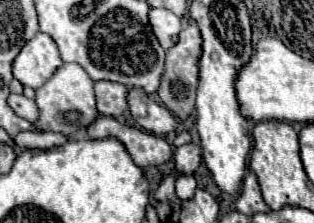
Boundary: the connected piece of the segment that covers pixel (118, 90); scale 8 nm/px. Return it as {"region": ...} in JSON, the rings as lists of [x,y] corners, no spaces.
{"region":[[[100,80],[94,86],[96,90],[96,104],[98,104],[98,112],[102,116],[114,116],[118,118],[126,108],[128,108],[128,86],[118,84],[118,82],[108,82],[108,80]]]}

